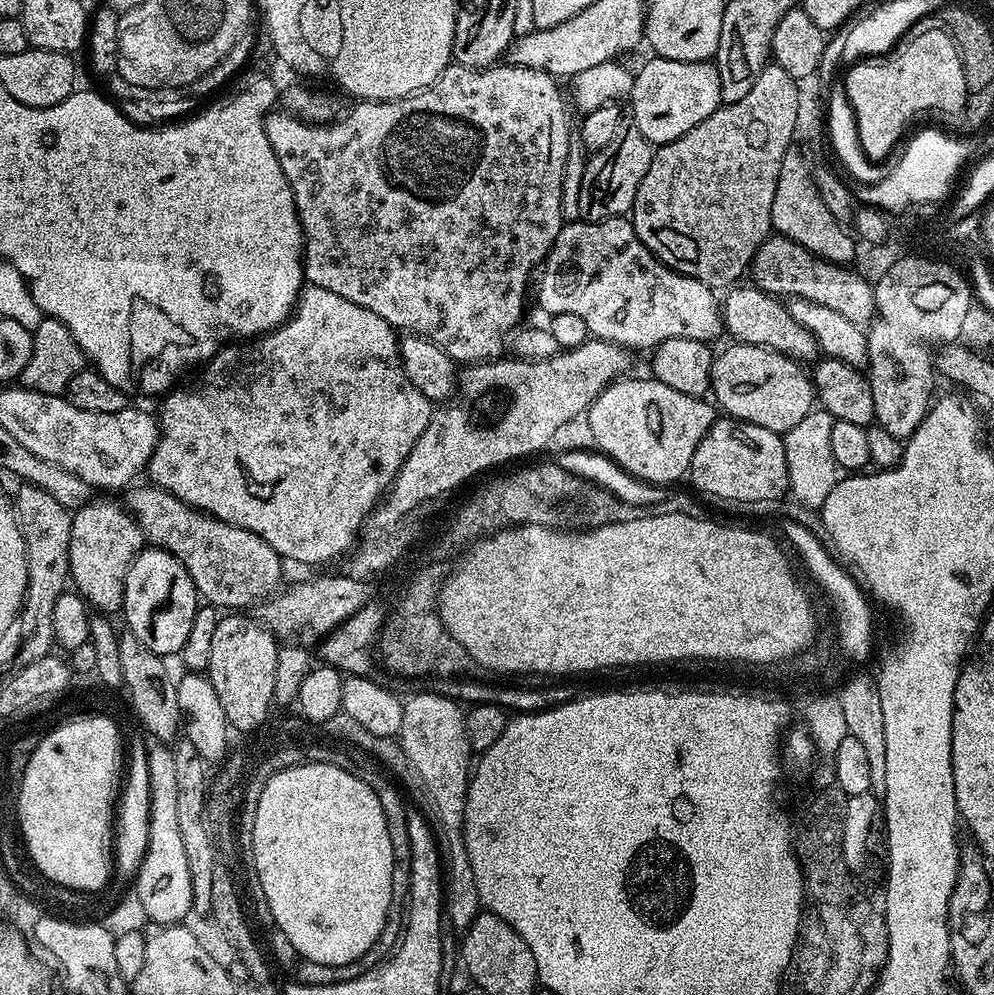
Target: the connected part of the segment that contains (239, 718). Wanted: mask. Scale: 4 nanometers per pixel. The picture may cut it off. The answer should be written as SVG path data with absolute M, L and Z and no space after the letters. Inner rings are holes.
M248 614L221 615L218 626L214 626L206 675L235 731L237 728L240 732L252 732L267 718L268 707L274 704L274 666L278 666L279 653L277 637L260 620Z

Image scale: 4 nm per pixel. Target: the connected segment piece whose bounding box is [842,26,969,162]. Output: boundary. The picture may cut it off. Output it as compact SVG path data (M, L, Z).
M939 26L928 28L917 36L909 35L903 42L896 44L891 51L863 62L853 63L847 70L848 77L842 80L842 85L848 93L849 102L857 118L857 134L862 150L873 162L884 162L889 158L892 147L900 140L904 127L915 118L919 112L928 112L933 108L936 112L963 113L969 96L966 78L962 74L962 62L958 58L958 50L948 33Z

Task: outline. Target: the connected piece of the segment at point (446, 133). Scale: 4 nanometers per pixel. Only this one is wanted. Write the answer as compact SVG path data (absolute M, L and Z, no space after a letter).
M507 62L497 63L491 68L467 68L458 63L449 64L446 70L442 70L440 77L433 82L432 87L425 88L423 92L415 92L412 96L403 96L401 100L365 100L357 103L356 109L349 116L341 115L339 118L327 124L314 124L306 120L301 120L298 116L293 116L287 110L273 110L264 118L266 126L266 138L270 138L270 146L274 150L274 158L278 158L278 166L282 166L282 174L286 174L286 182L290 182L294 202L296 203L296 213L300 219L300 233L304 235L304 250L302 259L304 261L304 274L307 283L313 288L322 290L334 290L334 294L342 294L342 298L350 298L358 306L366 306L378 314L391 326L404 334L421 336L434 346L446 350L446 354L451 360L455 360L457 365L471 366L481 362L497 359L505 351L508 333L521 323L524 316L524 295L528 292L528 279L543 265L548 256L549 250L554 246L558 238L560 229L564 227L566 221L562 214L562 174L568 161L568 112L564 109L564 96L560 93L557 77L551 76L548 72L534 70L526 66L509 64Z

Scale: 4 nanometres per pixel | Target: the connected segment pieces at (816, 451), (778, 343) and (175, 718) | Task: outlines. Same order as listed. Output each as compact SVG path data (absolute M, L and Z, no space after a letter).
M813 410L798 422L790 431L783 433L786 450L786 470L788 471L788 492L804 508L819 510L830 498L830 490L838 486L842 478L842 469L834 462L834 453L830 446L832 416L823 410Z
M755 286L740 287L729 287L722 296L724 332L732 335L733 341L769 348L786 354L791 360L809 362L808 360L817 359L818 349L814 334L810 334L806 326L798 326L798 322L790 318L787 307L777 297Z
M131 634L120 636L118 654L122 658L122 685L123 691L128 691L128 700L132 703L132 712L140 719L140 724L145 728L151 739L156 742L172 742L181 735L182 717L178 698L176 697L176 686L173 677L168 677L168 668L165 657L154 654L138 638Z

